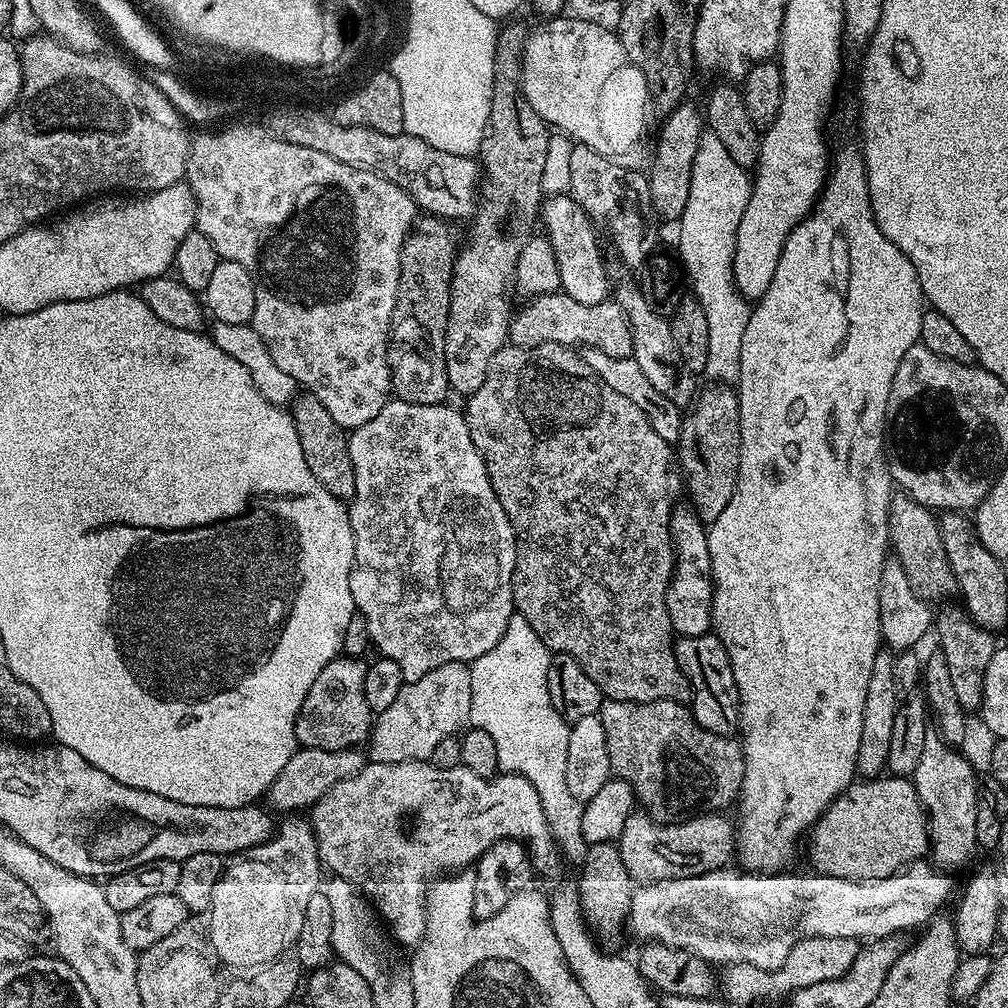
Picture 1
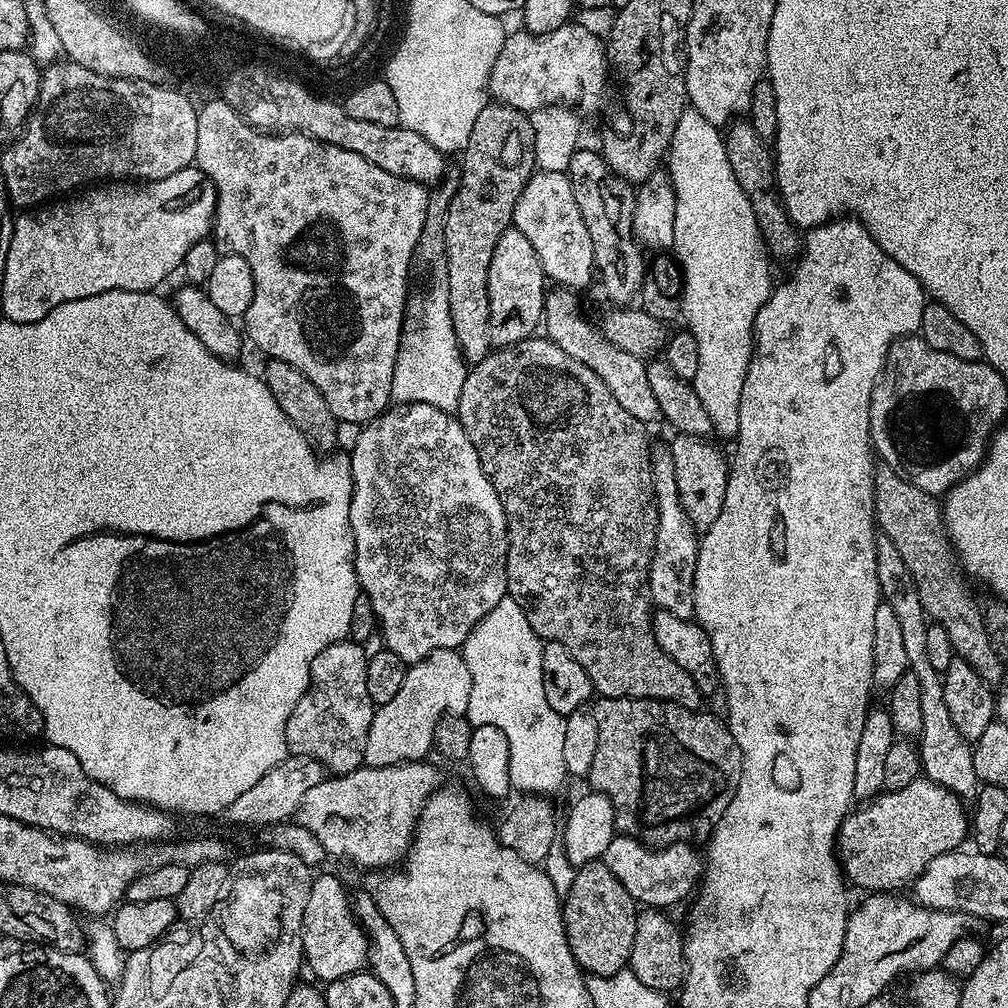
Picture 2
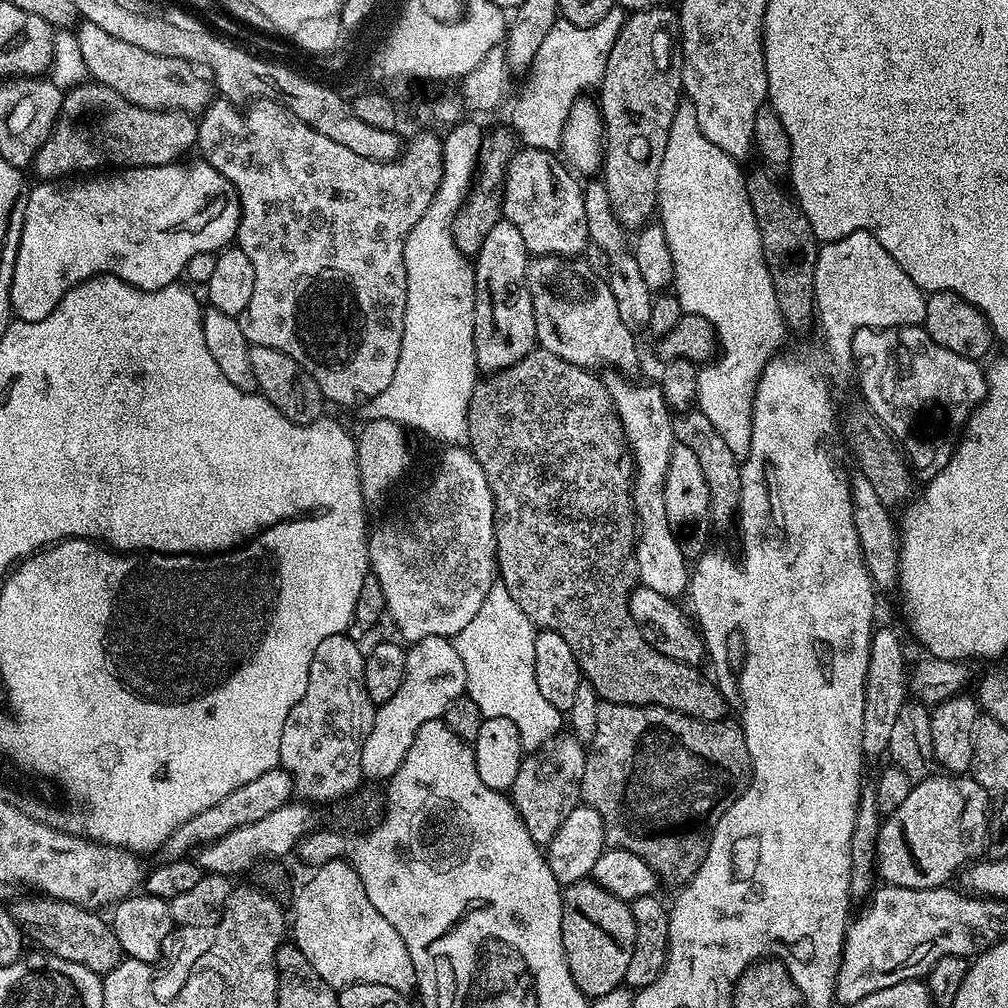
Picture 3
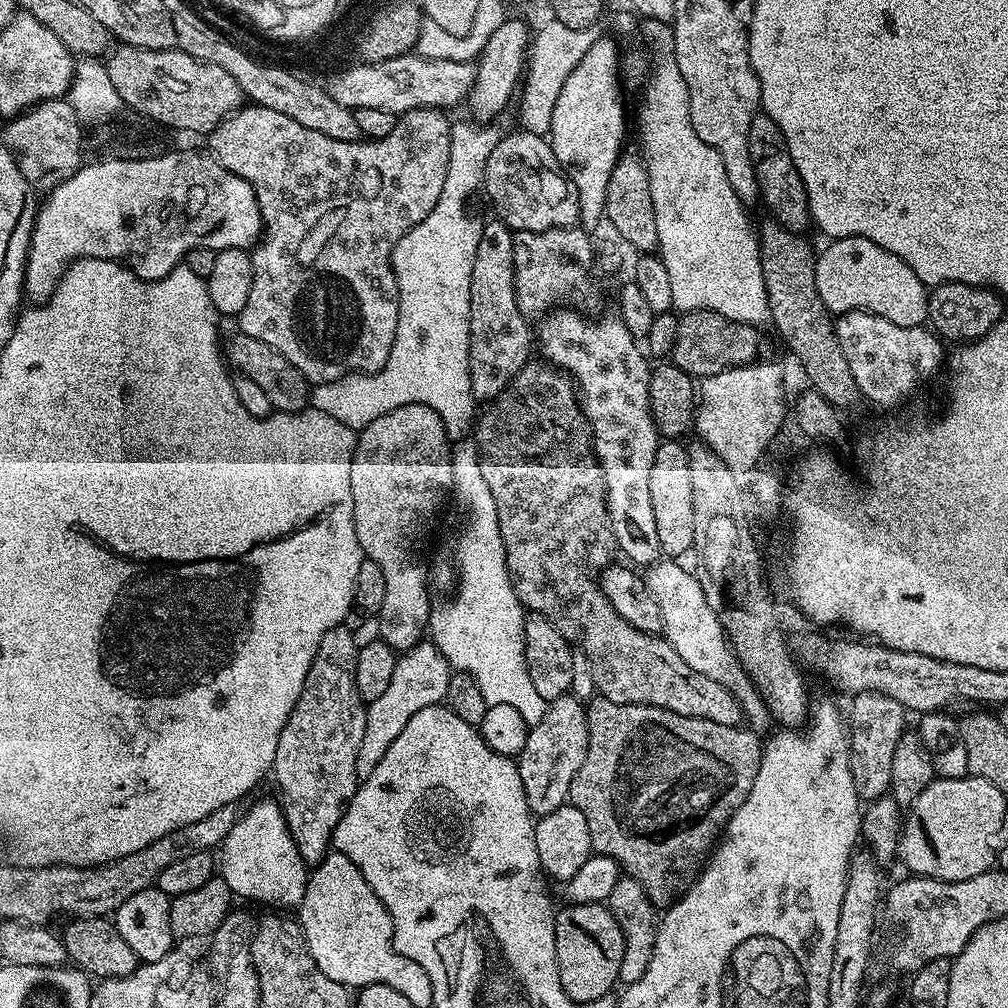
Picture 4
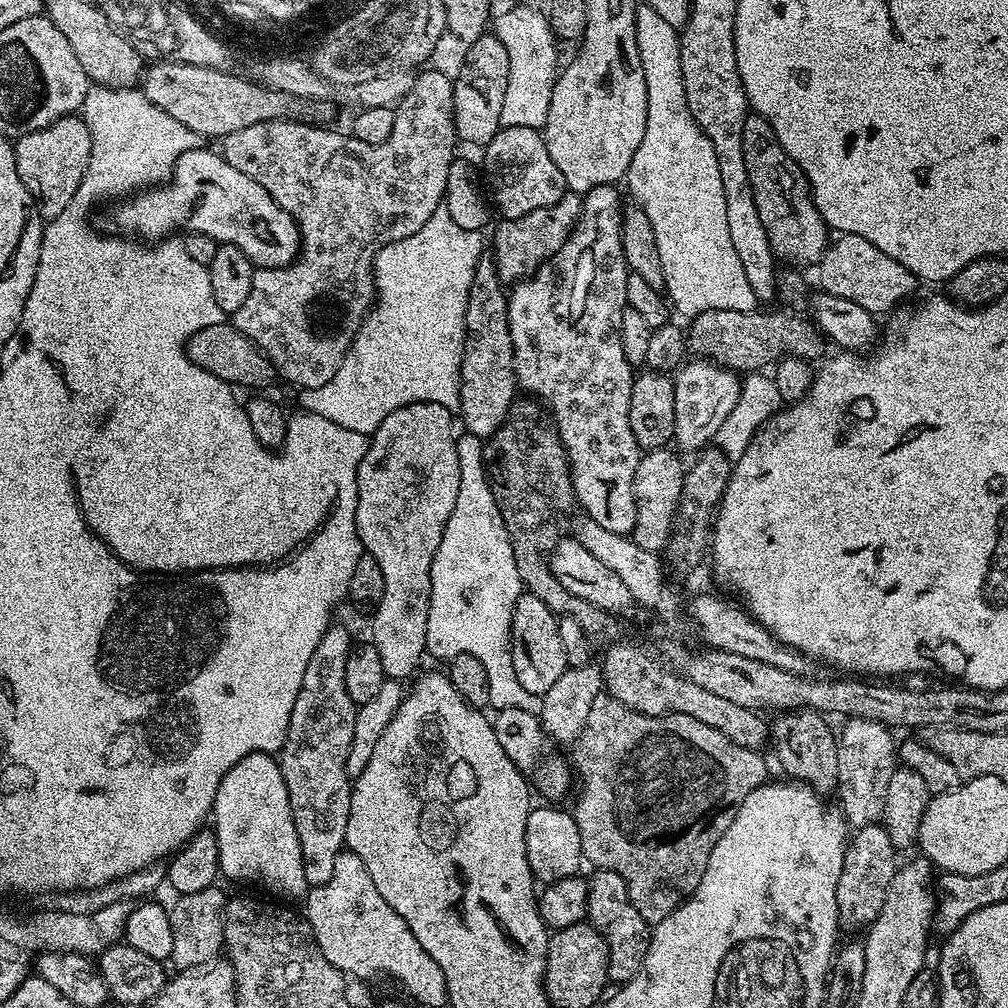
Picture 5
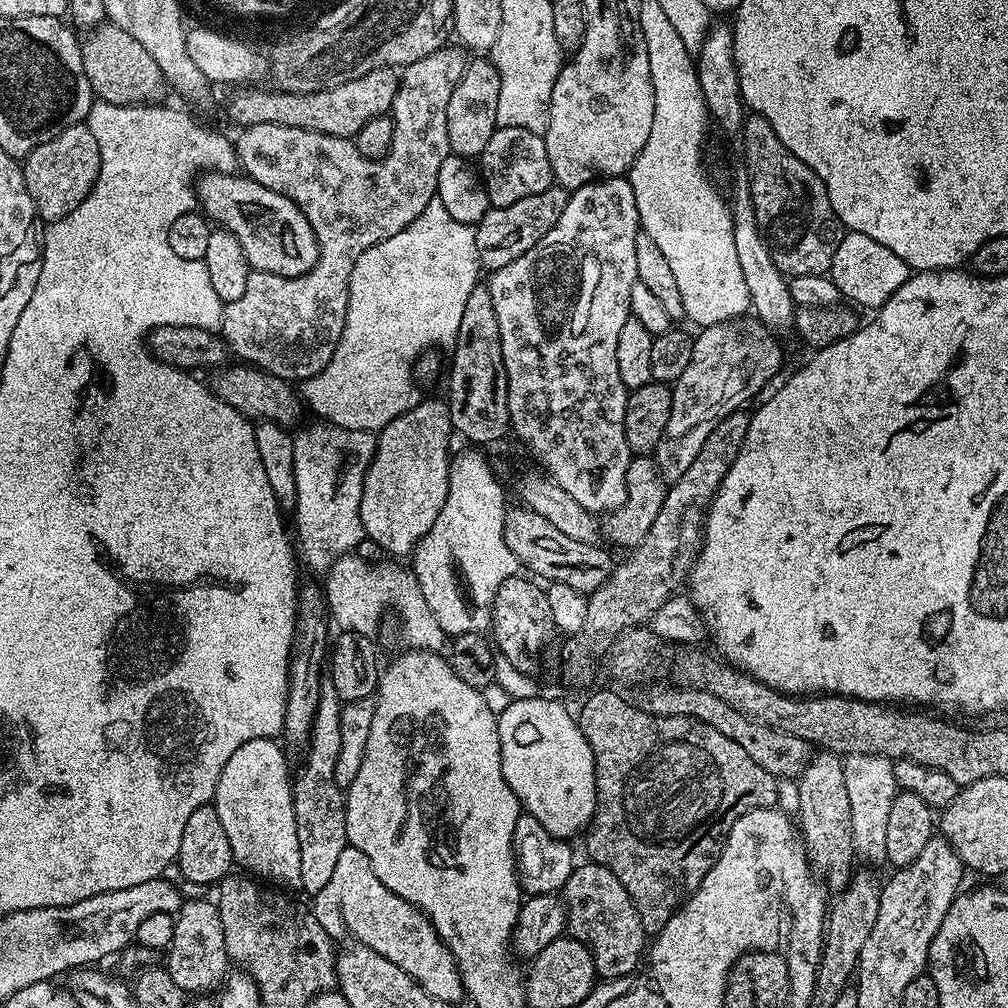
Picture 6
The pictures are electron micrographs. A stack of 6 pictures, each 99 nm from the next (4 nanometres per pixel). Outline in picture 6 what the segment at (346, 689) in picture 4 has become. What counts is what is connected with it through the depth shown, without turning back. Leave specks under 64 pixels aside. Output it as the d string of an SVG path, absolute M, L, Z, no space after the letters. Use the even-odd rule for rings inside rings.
M330 682L323 683L320 688L318 710L315 711L314 726L304 752L306 756L297 776L295 773L292 785L295 825L298 828L298 844L301 851L302 874L300 875L300 886L312 898L330 882L339 855L348 846L344 806L346 796L343 789L338 786L337 779L334 778L334 767L341 749L341 710L343 705L343 701L338 698L337 690L332 684Z

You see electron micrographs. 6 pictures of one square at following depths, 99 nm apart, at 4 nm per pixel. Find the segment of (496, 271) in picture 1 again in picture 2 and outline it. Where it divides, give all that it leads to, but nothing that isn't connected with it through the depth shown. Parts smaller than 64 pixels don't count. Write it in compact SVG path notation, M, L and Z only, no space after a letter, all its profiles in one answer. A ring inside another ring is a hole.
M499 102L485 104L474 122L474 130L470 130L470 138L459 160L460 185L455 185L448 202L448 213L442 218L442 260L448 265L448 293L454 334L465 361L474 366L493 347L492 339L488 336L490 258L494 258L498 238L502 238L507 228L513 227L514 206L526 182L537 171L534 129L529 113Z

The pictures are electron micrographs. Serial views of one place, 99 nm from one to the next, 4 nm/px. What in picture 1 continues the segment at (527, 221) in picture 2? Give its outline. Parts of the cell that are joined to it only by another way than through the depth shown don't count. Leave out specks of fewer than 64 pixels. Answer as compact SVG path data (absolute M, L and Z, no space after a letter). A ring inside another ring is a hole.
M571 195L548 196L543 201L542 232L548 237L550 246L554 246L554 258L558 258L560 287L565 296L586 306L601 304L610 296L610 280L608 284L608 272L604 269L604 256L600 253L595 231L591 218Z

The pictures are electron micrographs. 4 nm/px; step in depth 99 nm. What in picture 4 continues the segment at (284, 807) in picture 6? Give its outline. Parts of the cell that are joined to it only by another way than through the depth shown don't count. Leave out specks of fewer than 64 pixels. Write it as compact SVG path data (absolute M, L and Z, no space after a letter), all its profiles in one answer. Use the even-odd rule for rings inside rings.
M260 800L257 804L250 805L248 813L245 816L243 813L230 830L230 834L226 834L223 844L218 849L218 876L232 889L233 897L247 896L250 900L256 899L260 904L273 904L276 907L273 909L276 910L296 910L306 894L310 872L299 856L298 846L291 837L287 820L281 812L281 805L273 800Z

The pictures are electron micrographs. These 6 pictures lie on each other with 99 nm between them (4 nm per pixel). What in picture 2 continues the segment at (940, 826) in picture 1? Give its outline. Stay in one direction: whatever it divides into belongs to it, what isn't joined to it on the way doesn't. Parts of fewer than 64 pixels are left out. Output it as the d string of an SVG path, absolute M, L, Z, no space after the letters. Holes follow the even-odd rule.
M883 534L876 538L876 561L878 562L878 586L883 603L890 605L902 626L902 638L906 645L906 658L910 671L918 678L918 686L922 690L922 730L918 737L920 749L920 766L923 775L938 786L948 788L959 798L975 797L978 781L974 770L972 744L958 734L954 722L950 719L950 710L946 706L946 694L942 673L930 666L930 654L926 650L926 638L930 621L924 614L924 607L918 598L918 586L914 586L914 578L910 578L910 566L906 566L902 554L894 547L894 542Z

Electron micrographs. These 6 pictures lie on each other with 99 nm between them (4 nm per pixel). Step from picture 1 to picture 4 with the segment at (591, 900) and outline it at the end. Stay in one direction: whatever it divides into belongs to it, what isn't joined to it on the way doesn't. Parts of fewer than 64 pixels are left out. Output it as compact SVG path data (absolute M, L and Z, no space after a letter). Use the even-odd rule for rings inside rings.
M573 904L560 908L556 913L556 957L558 978L562 978L562 990L577 1006L594 1002L602 994L617 987L622 970L624 935L614 914L604 904Z

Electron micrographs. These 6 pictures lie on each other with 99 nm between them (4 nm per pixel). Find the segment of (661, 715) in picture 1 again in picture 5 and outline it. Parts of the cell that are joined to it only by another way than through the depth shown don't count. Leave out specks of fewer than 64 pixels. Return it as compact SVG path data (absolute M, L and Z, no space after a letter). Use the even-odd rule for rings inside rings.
M604 690L600 691L598 698L594 698L594 703L590 706L590 715L586 718L586 726L582 726L582 734L575 740L572 750L570 760L574 765L574 776L578 784L580 780L580 793L576 796L574 815L578 822L578 838L582 838L584 860L592 863L593 869L618 874L618 878L626 882L626 890L630 894L634 910L638 910L638 914L642 914L642 918L650 926L662 922L684 903L694 890L698 890L698 882L702 882L702 874L706 874L706 866L710 862L710 850L718 846L718 838L726 834L742 802L746 802L746 798L750 798L750 794L754 794L754 790L761 788L769 779L768 764L760 757L761 753L757 749L738 746L738 742L730 742L730 738L714 730L714 726L706 726L706 722L698 722L698 718L690 718L686 714L647 716L638 710L630 710L630 706L618 702L618 698L609 696Z

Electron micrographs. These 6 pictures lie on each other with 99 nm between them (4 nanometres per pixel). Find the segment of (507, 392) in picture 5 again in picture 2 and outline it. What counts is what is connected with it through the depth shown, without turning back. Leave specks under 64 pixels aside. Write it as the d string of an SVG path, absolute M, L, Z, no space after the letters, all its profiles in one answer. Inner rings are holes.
M515 226L507 228L494 246L494 258L490 258L488 271L488 297L490 298L490 322L488 336L496 348L509 348L529 339L535 328L541 327L544 319L544 297L546 277L534 246L526 239L526 234Z

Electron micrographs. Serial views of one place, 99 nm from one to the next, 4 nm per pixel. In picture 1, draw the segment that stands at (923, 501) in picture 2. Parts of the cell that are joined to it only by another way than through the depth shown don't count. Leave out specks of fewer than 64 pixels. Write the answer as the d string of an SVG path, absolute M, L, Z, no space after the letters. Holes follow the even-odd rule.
M907 494L893 495L888 511L888 539L895 559L906 570L906 578L910 578L910 588L914 590L914 594L929 602L935 602L939 596L957 595L954 570L950 568L950 562L946 558L940 521L933 509L922 506Z

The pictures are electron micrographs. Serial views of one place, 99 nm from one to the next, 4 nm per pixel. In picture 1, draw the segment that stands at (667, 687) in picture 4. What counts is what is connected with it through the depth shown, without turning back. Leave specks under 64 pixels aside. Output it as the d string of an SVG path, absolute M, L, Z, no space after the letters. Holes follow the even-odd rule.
M543 344L533 348L517 348L505 346L494 354L490 362L490 370L486 370L486 382L478 386L478 390L467 397L468 408L463 409L464 421L470 430L470 438L482 458L488 471L490 482L494 486L494 494L498 502L502 502L502 510L510 518L512 528L516 531L516 565L512 575L512 603L515 611L534 626L534 634L542 638L549 652L565 652L570 654L586 670L586 674L610 700L633 700L634 702L678 702L685 706L691 705L692 687L678 666L674 633L670 614L666 614L664 595L668 584L672 581L672 571L676 565L676 552L672 549L672 535L668 527L672 517L672 509L677 507L676 495L682 492L682 473L677 453L673 445L665 442L650 426L646 414L630 402L630 398L622 398L618 390L606 386L590 366L582 359L579 351L566 344Z

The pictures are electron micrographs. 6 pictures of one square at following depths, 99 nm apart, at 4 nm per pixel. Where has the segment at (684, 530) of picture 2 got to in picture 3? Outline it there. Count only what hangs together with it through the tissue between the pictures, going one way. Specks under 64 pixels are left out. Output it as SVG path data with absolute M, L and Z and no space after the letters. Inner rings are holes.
M616 378L620 380L607 381L608 393L614 402L616 412L624 427L624 438L632 454L634 465L634 479L632 482L632 504L636 507L636 519L638 521L638 539L636 541L636 570L641 585L654 590L663 596L680 598L687 593L690 564L686 559L686 553L678 539L677 533L670 526L666 518L666 498L664 487L666 486L666 470L670 466L670 450L673 446L672 418L670 405L665 402L662 390L655 384L631 384L631 379Z

